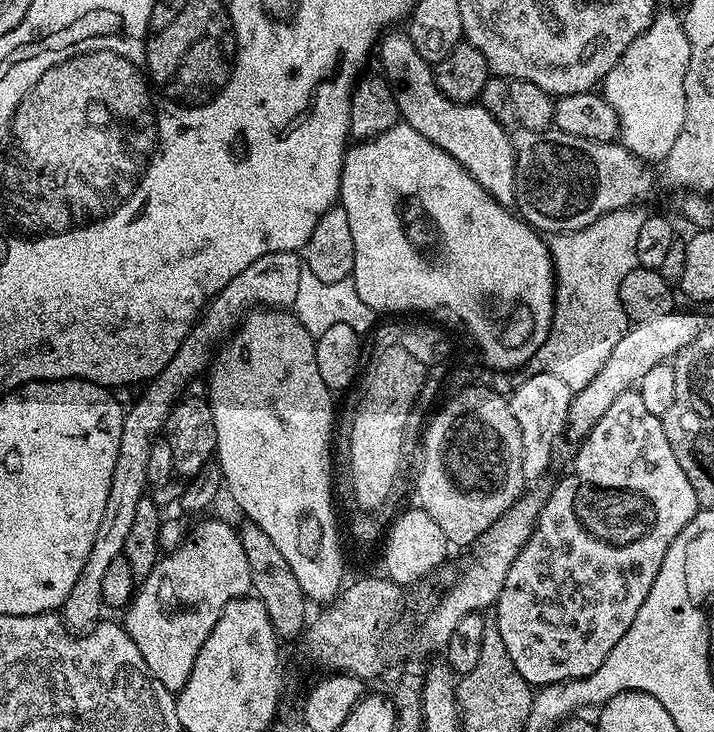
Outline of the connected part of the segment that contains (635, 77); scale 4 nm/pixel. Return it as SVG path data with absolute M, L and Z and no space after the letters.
M657 11L650 26L618 58L618 62L606 74L602 81L602 95L605 100L614 106L620 123L619 143L630 149L639 160L645 162L663 162L670 154L670 149L678 139L678 134L684 132L684 119L686 118L686 98L684 97L684 83L686 70L690 66L690 38L686 38L684 21L679 15L672 12Z

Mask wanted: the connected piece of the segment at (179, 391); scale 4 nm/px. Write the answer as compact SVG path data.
M300 252L262 254L258 262L250 262L250 266L242 270L242 274L238 274L217 296L209 300L208 307L200 313L191 334L182 342L182 346L178 346L178 354L170 358L168 365L155 378L143 385L144 393L133 402L132 408L130 404L125 411L122 442L118 446L118 462L114 462L114 478L110 478L110 494L106 498L102 523L98 526L98 534L94 534L90 558L86 558L86 566L82 566L82 574L78 574L78 582L74 582L62 609L62 619L68 625L69 632L73 634L91 632L101 623L100 611L105 611L106 608L102 598L102 582L106 569L114 562L114 558L124 554L126 538L134 527L134 513L138 502L149 487L146 462L150 459L150 446L152 441L164 432L164 424L168 421L172 407L184 395L189 383L199 377L196 375L209 367L214 349L233 335L234 329L243 321L250 306L284 310L295 305L298 298L298 282L305 271Z

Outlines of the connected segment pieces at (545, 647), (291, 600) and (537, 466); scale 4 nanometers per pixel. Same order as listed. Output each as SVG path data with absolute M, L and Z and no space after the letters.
M639 390L624 392L618 398L614 398L610 410L606 410L606 414L598 418L598 422L579 444L580 449L576 452L576 469L569 476L562 477L552 493L547 493L538 522L526 546L522 546L518 558L514 558L514 566L510 566L510 574L506 574L506 582L494 605L496 625L502 634L502 642L514 661L514 670L518 670L524 681L533 686L557 684L563 680L583 680L585 676L594 674L598 666L602 666L606 654L610 654L610 650L618 646L618 638L622 638L622 634L630 630L634 614L642 610L642 602L646 602L646 594L650 594L650 586L654 586L654 578L658 578L658 570L662 570L662 558L666 558L670 542L674 542L674 538L682 534L686 522L690 522L690 518L694 518L698 511L694 486L690 486L690 478L686 478L682 466L678 466L678 458L674 458L674 450L670 450L670 442L666 442L664 421L661 417L650 414L650 410L646 410Z
M251 522L239 525L242 551L246 553L246 563L250 565L250 582L255 599L266 606L266 614L270 614L270 622L274 626L277 637L285 641L292 640L303 633L310 620L309 601L306 599L302 586L298 586L298 578L294 578L294 570L290 570L290 562L282 558L278 546L262 530L262 526Z
M539 372L533 376L525 375L523 379L516 389L511 389L510 403L522 430L522 474L525 481L532 482L547 470L552 460L552 446L560 435L565 435L574 393L554 374Z

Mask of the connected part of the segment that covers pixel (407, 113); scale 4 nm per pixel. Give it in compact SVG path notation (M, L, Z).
M389 31L379 41L378 56L380 52L382 72L392 83L401 121L446 150L499 204L511 205L516 199L516 146L509 129L502 127L480 103L458 104L449 98L436 84L433 65L414 50L407 31L396 31Z

